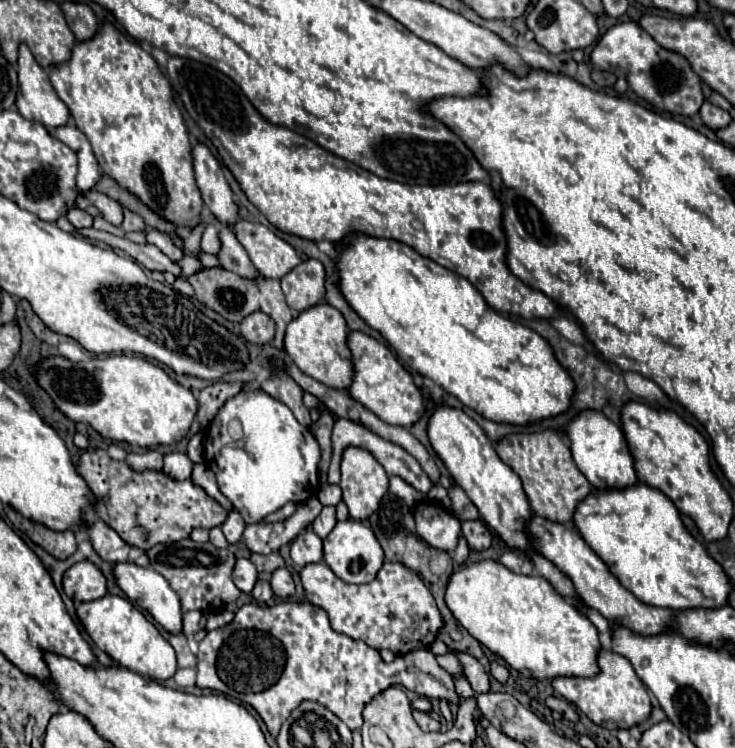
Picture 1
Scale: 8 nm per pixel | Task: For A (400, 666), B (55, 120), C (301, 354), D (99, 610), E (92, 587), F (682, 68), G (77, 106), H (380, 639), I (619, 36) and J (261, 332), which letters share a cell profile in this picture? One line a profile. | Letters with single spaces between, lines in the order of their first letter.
A
B
C
D
E
F I
G
H
J

